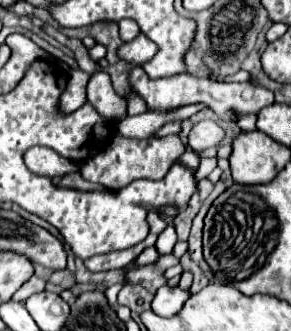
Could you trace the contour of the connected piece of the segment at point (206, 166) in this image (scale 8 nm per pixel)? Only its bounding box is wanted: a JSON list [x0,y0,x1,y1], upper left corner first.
[195,156,218,181]

